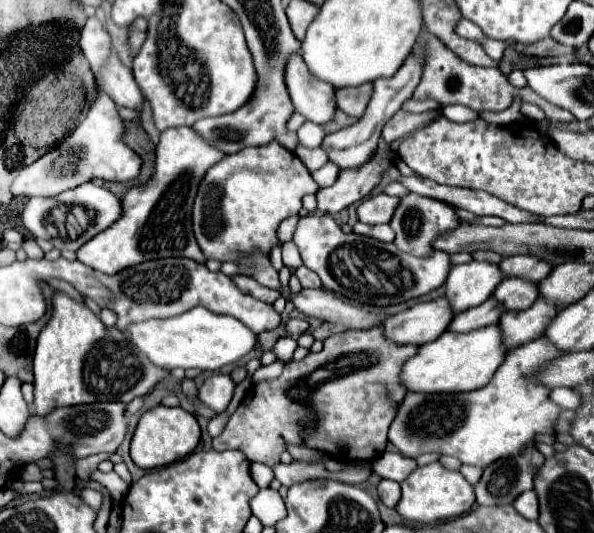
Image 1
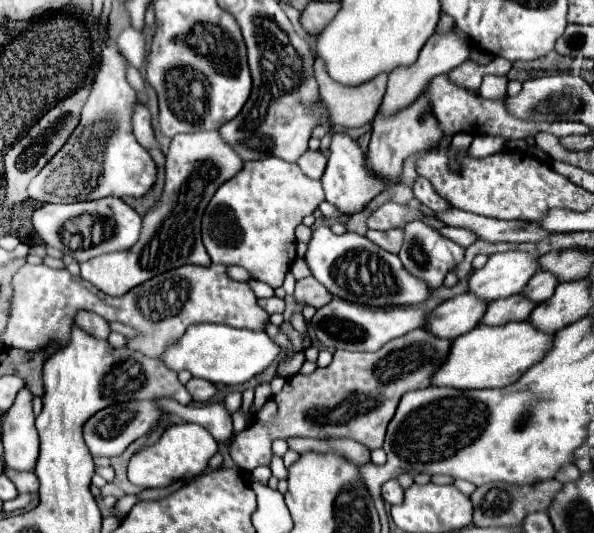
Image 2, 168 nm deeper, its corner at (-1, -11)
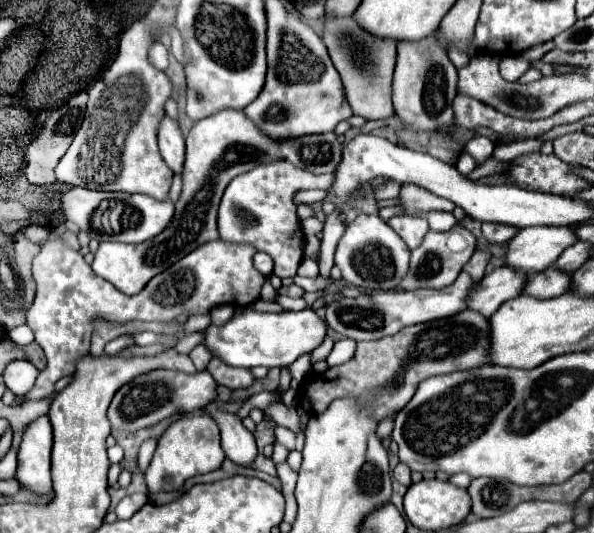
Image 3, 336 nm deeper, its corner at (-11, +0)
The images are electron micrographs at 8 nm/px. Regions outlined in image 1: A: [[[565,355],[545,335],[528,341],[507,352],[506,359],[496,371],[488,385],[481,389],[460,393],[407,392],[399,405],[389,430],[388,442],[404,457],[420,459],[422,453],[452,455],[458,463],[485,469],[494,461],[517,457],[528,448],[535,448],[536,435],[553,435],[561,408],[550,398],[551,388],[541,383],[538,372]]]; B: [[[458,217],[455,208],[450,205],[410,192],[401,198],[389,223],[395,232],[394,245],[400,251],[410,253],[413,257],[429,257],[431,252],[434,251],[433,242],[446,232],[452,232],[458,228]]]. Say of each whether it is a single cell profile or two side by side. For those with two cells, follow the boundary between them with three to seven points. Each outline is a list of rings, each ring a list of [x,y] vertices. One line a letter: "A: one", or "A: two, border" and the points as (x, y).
A: one
B: one

